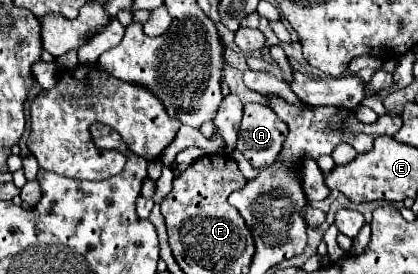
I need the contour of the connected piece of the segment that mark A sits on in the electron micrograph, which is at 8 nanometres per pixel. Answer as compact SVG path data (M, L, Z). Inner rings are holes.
M251 102L244 105L237 150L253 168L263 170L271 166L281 152L285 136L287 124L269 106Z

